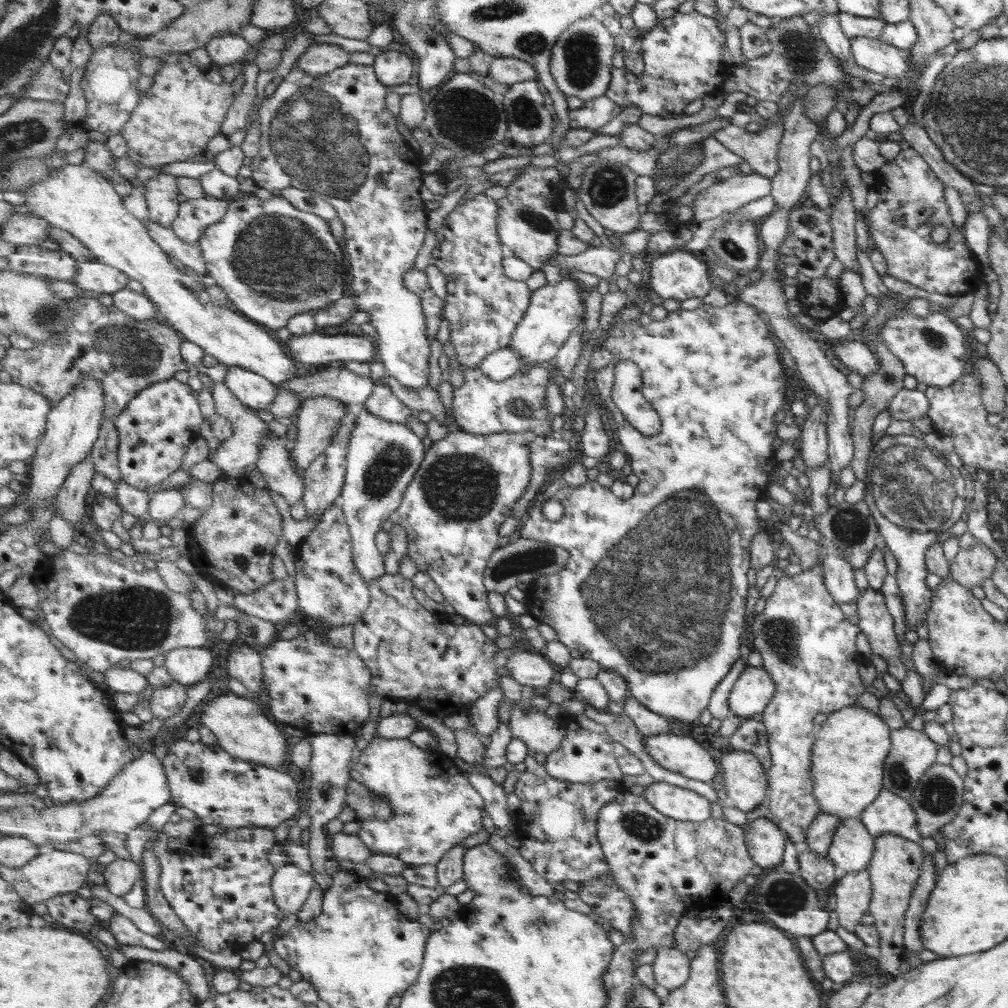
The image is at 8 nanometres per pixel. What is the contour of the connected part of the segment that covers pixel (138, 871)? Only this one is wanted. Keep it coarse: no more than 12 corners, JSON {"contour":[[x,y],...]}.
{"contour":[[117,858],[103,872],[105,886],[125,897],[142,880],[143,867]]}

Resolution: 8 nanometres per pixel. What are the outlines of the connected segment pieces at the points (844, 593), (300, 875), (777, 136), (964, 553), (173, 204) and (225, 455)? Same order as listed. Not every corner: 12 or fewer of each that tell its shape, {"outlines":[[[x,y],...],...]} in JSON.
{"outlines":[[[838,554],[822,562],[824,586],[836,604],[854,603],[852,566]],[[299,866],[280,867],[273,880],[286,914],[305,908],[316,884]],[[730,124],[711,136],[773,179],[784,125],[759,132]],[[982,543],[961,549],[950,576],[968,589],[990,579],[1001,562]],[[180,178],[145,182],[150,218],[173,228],[181,211]],[[225,381],[213,393],[234,423],[212,461],[229,477],[258,464],[273,432]]]}

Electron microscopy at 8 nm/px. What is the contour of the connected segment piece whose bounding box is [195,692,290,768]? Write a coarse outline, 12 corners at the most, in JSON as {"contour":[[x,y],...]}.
{"contour":[[251,696],[204,702],[196,723],[242,760],[286,766],[288,737]]}

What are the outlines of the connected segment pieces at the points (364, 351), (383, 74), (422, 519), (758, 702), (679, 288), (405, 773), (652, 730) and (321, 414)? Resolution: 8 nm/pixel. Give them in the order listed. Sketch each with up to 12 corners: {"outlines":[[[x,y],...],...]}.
{"outlines":[[[310,334],[287,341],[304,364],[374,363],[370,337]],[[403,51],[377,55],[375,70],[388,87],[410,84],[414,60]],[[534,431],[448,432],[392,515],[457,613],[532,482]],[[748,665],[729,694],[729,709],[757,718],[775,684],[762,667]],[[675,248],[652,263],[648,286],[666,300],[712,288],[696,252]],[[376,736],[352,778],[396,816],[360,822],[374,853],[439,865],[485,830],[454,758]],[[633,694],[625,712],[647,737],[672,732],[672,723]],[[334,396],[303,401],[293,450],[308,470],[332,446],[346,414]]]}

